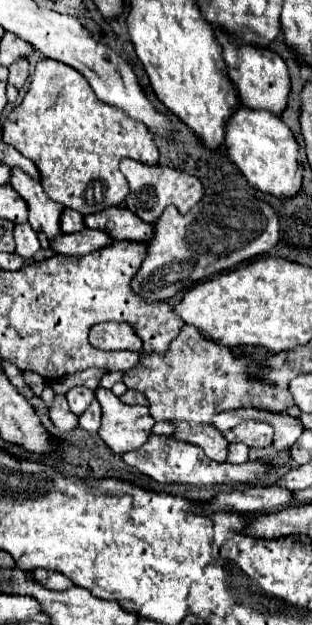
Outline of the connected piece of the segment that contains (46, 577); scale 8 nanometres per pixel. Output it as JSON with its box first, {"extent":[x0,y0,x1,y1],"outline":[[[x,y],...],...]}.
{"extent":[33,569,73,591],"outline":[[[39,569],[39,571],[33,571],[35,575],[35,581],[41,583],[43,587],[49,587],[49,589],[55,589],[55,591],[63,591],[63,589],[69,589],[73,583],[71,579],[67,579],[63,573],[59,571],[49,571],[49,569]]]}

